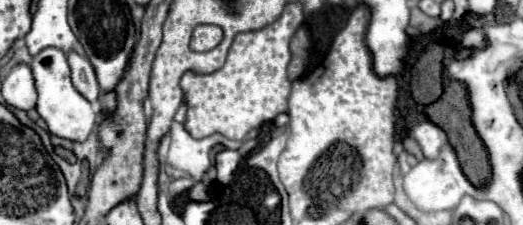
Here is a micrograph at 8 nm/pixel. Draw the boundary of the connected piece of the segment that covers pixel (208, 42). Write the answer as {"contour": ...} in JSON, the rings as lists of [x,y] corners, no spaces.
{"contour":[[[197,25],[191,37],[193,51],[209,51],[219,45],[219,27],[217,25]]]}

